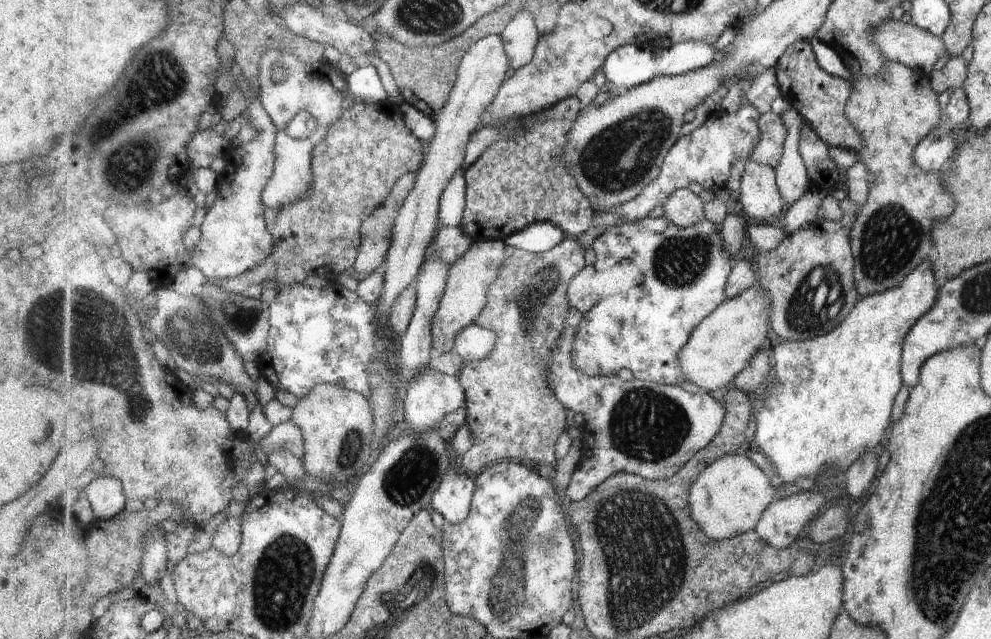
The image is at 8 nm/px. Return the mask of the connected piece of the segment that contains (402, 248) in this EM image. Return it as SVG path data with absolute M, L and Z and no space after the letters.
M493 35L475 42L466 50L460 65L459 77L450 93L447 104L435 121L437 135L427 144L427 152L422 168L419 170L416 188L413 188L404 208L393 226L393 241L382 269L385 274L385 293L378 303L377 312L381 312L381 324L391 331L389 318L397 298L415 284L421 266L425 262L426 251L431 247L437 235L439 223L439 206L441 196L455 174L464 168L465 158L471 136L483 125L487 110L493 105L495 96L506 82L505 74L511 65L507 56L502 36Z

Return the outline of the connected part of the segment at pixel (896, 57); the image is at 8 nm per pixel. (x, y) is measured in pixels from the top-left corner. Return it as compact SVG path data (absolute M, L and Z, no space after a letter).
M904 19L881 22L873 32L873 42L886 61L896 61L925 73L930 73L939 56L946 52L940 38Z

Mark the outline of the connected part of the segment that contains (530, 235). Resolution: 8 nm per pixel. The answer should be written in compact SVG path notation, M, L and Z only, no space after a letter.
M537 222L537 224L531 224L525 230L509 236L504 242L515 250L521 249L527 252L539 253L553 250L557 244L561 244L565 240L565 236L567 236L565 230L557 228L555 224Z

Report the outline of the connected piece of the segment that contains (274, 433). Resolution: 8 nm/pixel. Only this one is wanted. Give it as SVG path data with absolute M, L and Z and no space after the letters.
M292 421L273 427L260 441L260 447L267 456L269 451L277 448L287 448L299 460L303 460L305 456L305 442L301 428Z

